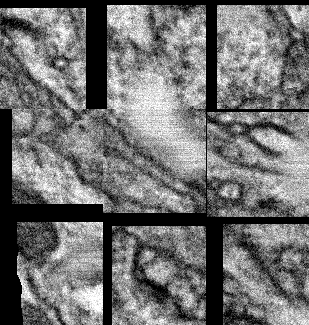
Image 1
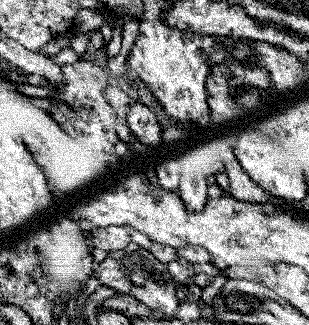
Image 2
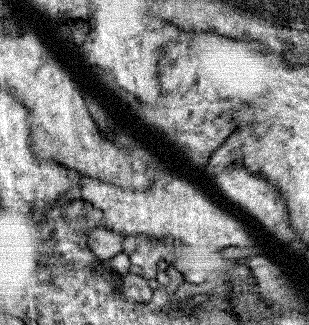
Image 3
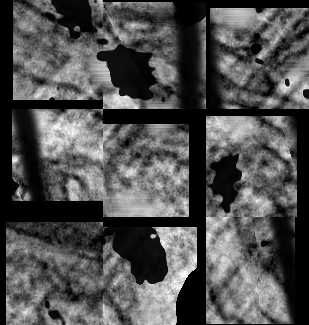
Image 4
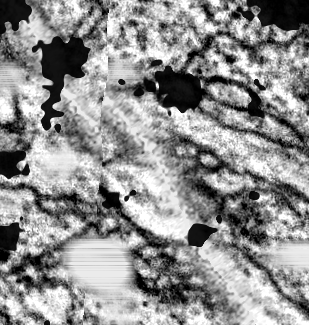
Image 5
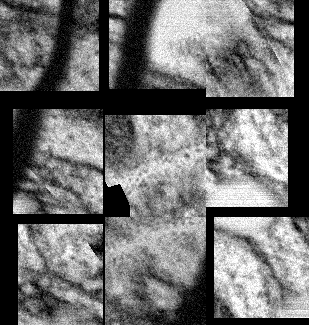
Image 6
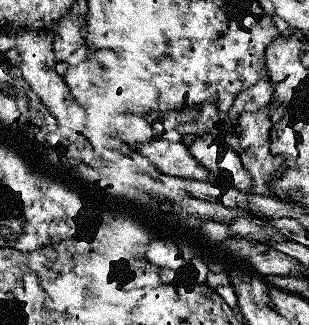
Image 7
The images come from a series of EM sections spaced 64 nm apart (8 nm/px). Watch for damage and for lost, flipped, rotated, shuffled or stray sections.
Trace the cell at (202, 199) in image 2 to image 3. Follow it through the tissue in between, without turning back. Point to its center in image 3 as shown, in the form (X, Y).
(203, 83)

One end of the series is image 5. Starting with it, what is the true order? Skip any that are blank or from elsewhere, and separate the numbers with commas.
5, 1, 7, 4, 3, 6, 2

